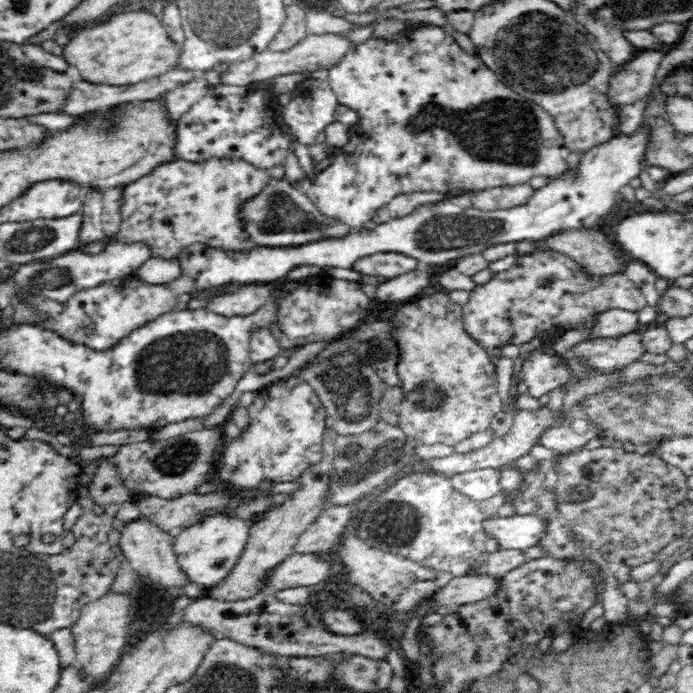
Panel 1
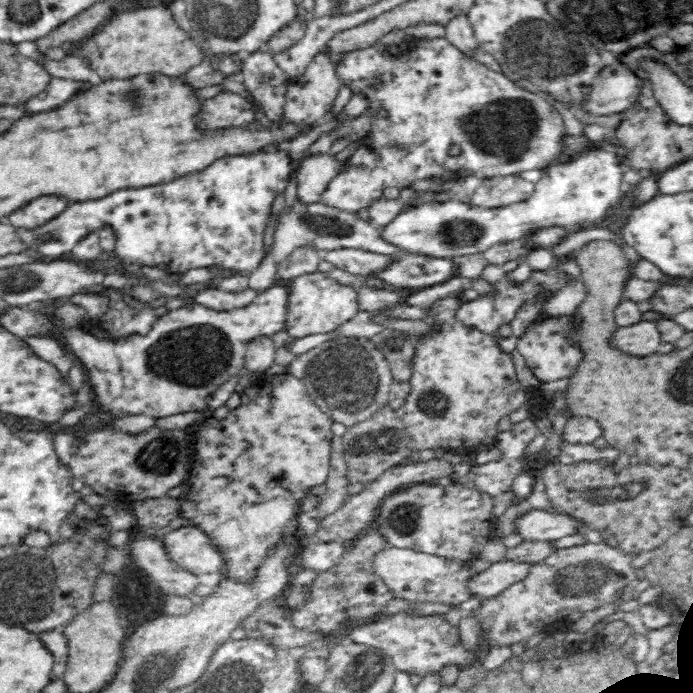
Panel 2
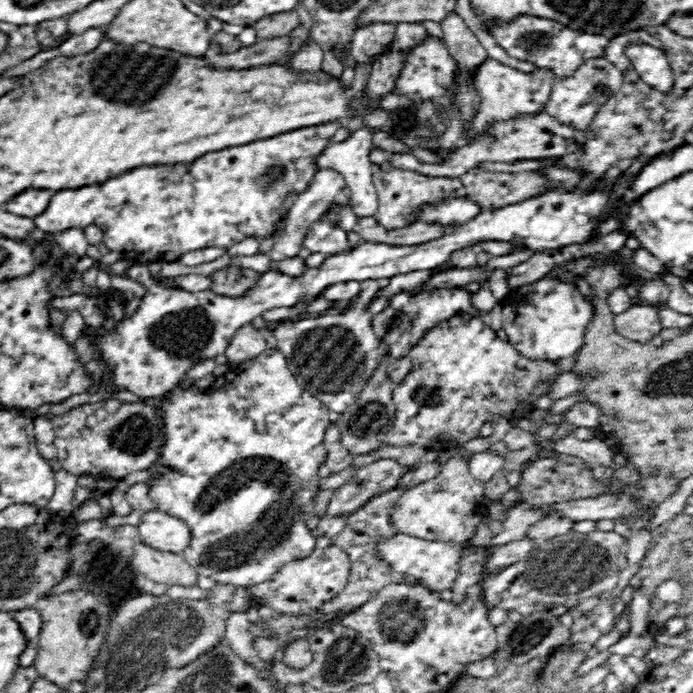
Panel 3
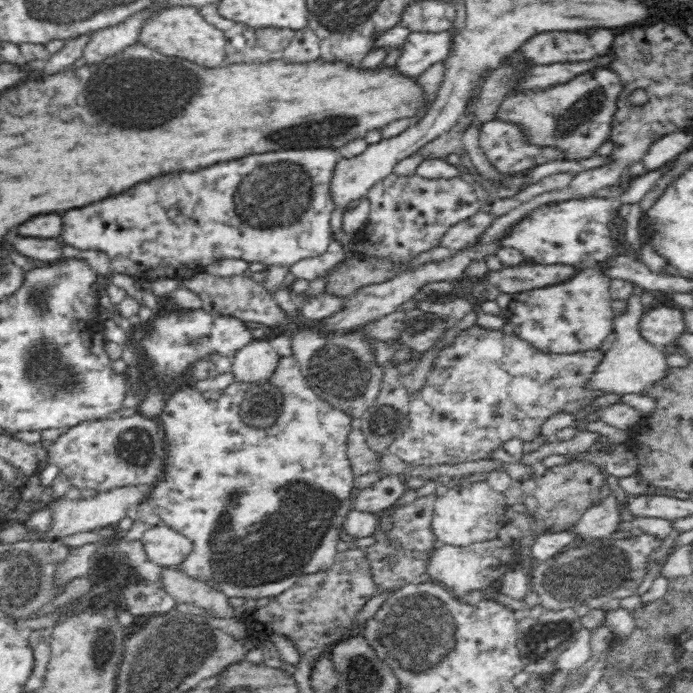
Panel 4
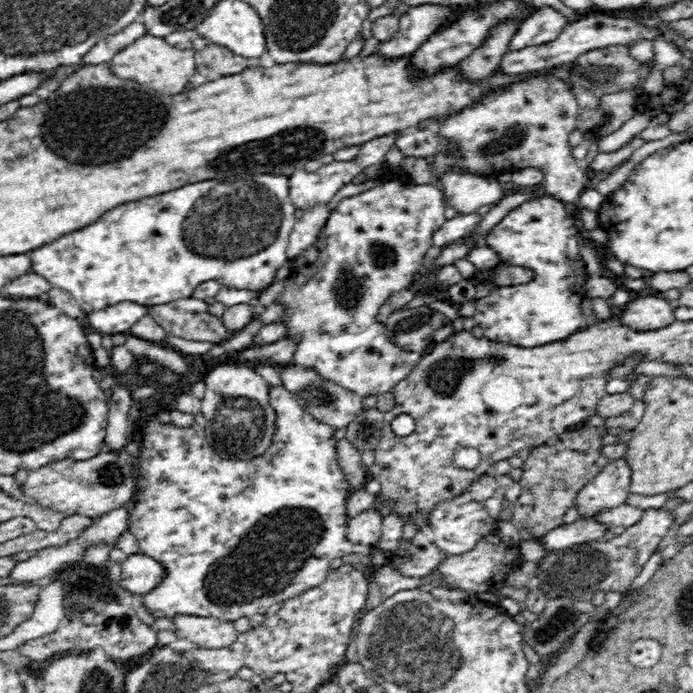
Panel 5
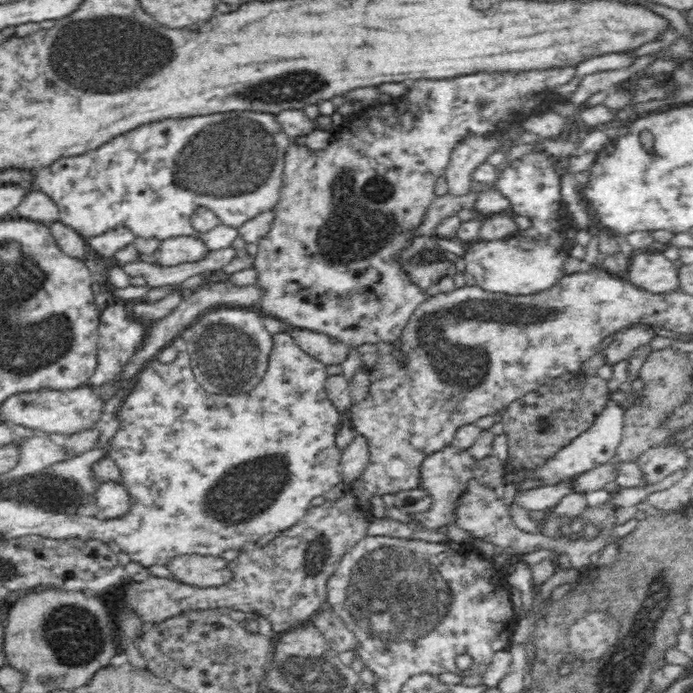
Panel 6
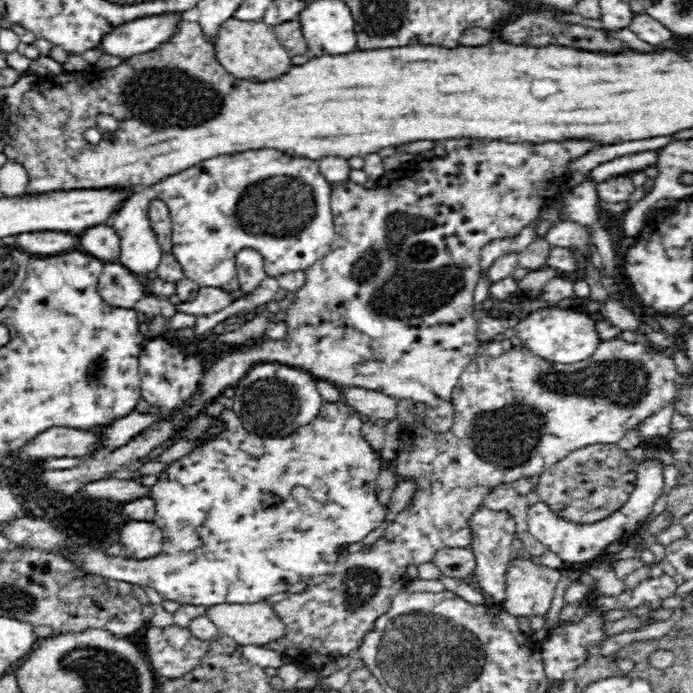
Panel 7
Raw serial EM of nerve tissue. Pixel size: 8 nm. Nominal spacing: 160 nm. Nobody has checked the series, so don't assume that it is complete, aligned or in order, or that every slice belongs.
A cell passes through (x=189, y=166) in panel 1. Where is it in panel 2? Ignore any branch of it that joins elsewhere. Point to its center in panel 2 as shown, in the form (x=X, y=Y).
(x=216, y=216)

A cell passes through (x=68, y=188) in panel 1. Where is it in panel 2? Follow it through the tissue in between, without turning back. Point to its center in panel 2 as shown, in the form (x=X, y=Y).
(x=43, y=209)

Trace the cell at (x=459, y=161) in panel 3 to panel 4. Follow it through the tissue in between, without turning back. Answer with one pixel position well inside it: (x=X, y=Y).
(x=508, y=147)

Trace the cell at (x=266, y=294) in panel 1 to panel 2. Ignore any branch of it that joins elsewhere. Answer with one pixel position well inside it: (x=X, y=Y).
(x=218, y=300)

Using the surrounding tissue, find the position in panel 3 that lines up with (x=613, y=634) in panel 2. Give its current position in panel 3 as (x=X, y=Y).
(x=596, y=626)

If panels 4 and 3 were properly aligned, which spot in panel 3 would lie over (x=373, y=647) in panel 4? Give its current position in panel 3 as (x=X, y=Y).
(x=356, y=634)

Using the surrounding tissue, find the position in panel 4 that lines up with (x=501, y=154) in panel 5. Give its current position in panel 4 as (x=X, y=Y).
(x=540, y=149)

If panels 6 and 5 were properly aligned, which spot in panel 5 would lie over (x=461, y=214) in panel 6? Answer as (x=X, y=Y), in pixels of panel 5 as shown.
(x=464, y=264)

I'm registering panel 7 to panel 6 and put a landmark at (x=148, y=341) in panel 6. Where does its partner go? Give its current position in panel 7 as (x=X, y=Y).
(x=191, y=386)

